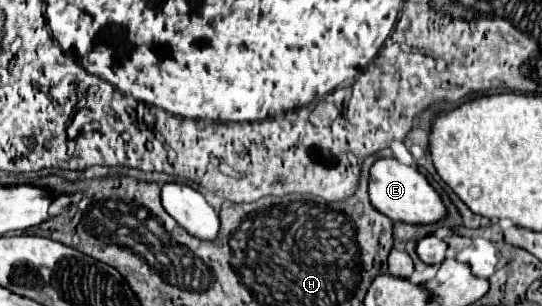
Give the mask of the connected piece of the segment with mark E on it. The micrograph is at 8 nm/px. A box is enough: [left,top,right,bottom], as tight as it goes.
[369,157,447,223]

